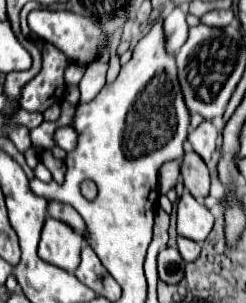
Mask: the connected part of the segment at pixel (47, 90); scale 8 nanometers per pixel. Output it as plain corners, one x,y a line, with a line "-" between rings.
43,47
43,69
21,89
19,105
25,111
47,111
51,105
63,103
65,79
63,73
71,61
57,47

